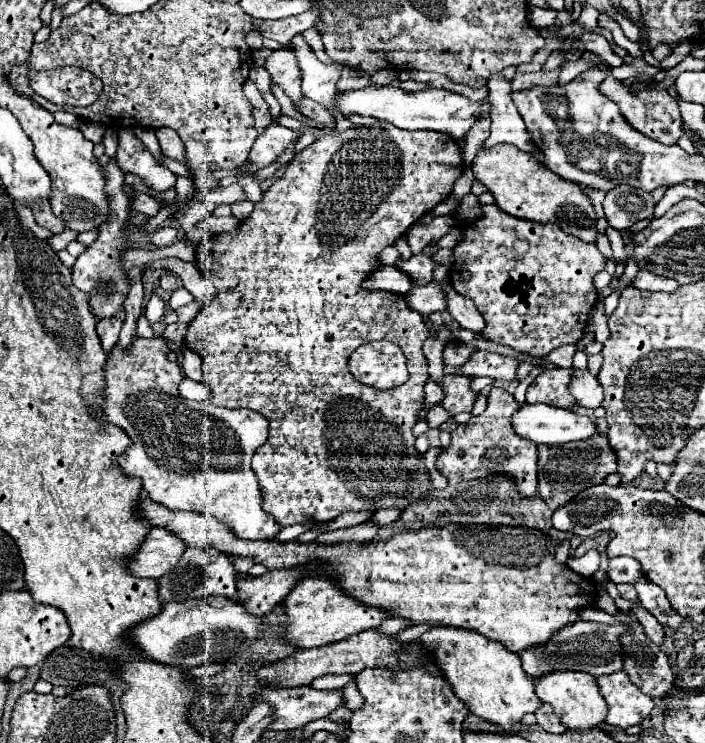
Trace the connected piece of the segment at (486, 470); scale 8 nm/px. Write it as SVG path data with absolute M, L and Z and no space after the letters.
M491 387L487 395L487 409L479 417L471 417L467 423L457 425L451 433L453 441L449 449L443 449L441 459L437 461L437 469L449 477L451 483L459 483L465 479L485 477L491 473L505 473L517 481L521 497L531 497L537 493L537 445L519 437L515 429L511 429L511 417L519 411L519 403L511 393L501 387Z

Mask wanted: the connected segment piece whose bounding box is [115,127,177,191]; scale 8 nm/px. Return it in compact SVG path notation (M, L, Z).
M121 127L117 133L119 133L119 151L115 159L123 171L139 175L155 191L165 191L175 185L177 177L153 159L153 155L147 151L141 139L135 137L131 127Z

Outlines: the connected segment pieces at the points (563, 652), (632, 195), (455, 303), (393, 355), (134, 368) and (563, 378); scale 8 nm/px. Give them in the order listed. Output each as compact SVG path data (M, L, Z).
M579 621L573 625L567 625L557 633L555 639L551 639L547 645L531 647L519 653L523 661L523 669L529 677L541 677L551 671L587 671L593 677L607 675L613 671L623 669L623 653L619 653L619 637L627 633L625 625L601 625L601 623L591 623L591 621Z
M617 185L605 195L605 217L617 231L627 231L637 221L649 219L655 209L651 193L631 185Z
M445 285L445 291L447 291L447 311L453 315L453 319L463 327L463 329L469 329L473 333L483 333L483 315L475 309L475 303L459 293L453 291L451 285Z
M367 343L349 357L351 373L377 389L391 389L407 381L405 357L395 343Z
M137 337L133 341L133 351L131 353L123 353L123 349L117 345L113 349L113 353L107 357L107 363L105 363L105 379L107 379L107 389L105 389L105 421L107 423L113 423L113 425L119 425L133 441L133 447L129 447L121 457L119 457L119 465L123 469L123 473L127 477L139 477L141 483L143 483L143 489L147 493L147 497L167 509L173 509L173 511L197 511L197 513L205 513L205 515L213 515L215 519L219 519L225 527L229 527L237 537L249 537L249 539L273 539L279 531L281 531L281 525L275 521L275 517L271 517L271 513L267 513L263 509L263 495L259 491L259 485L257 485L257 479L255 479L255 473L251 471L251 457L253 453L257 451L257 447L261 447L267 439L267 419L261 417L261 413L255 413L255 411L249 411L249 409L225 409L225 407L215 407L211 403L197 403L197 401L187 401L179 395L177 391L177 381L183 379L183 373L181 373L181 367L177 363L171 363L167 361L167 347L165 347L165 341L163 339L141 339Z
M549 369L537 375L527 389L527 403L547 403L553 407L569 409L575 405L575 399L567 391L569 379L571 369Z

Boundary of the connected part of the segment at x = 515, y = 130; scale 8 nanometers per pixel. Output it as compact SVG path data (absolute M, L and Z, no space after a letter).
M493 75L487 83L491 99L491 133L483 143L483 149L491 149L501 143L515 145L521 151L531 153L535 149L523 119L515 103L511 101L511 83L501 75Z

